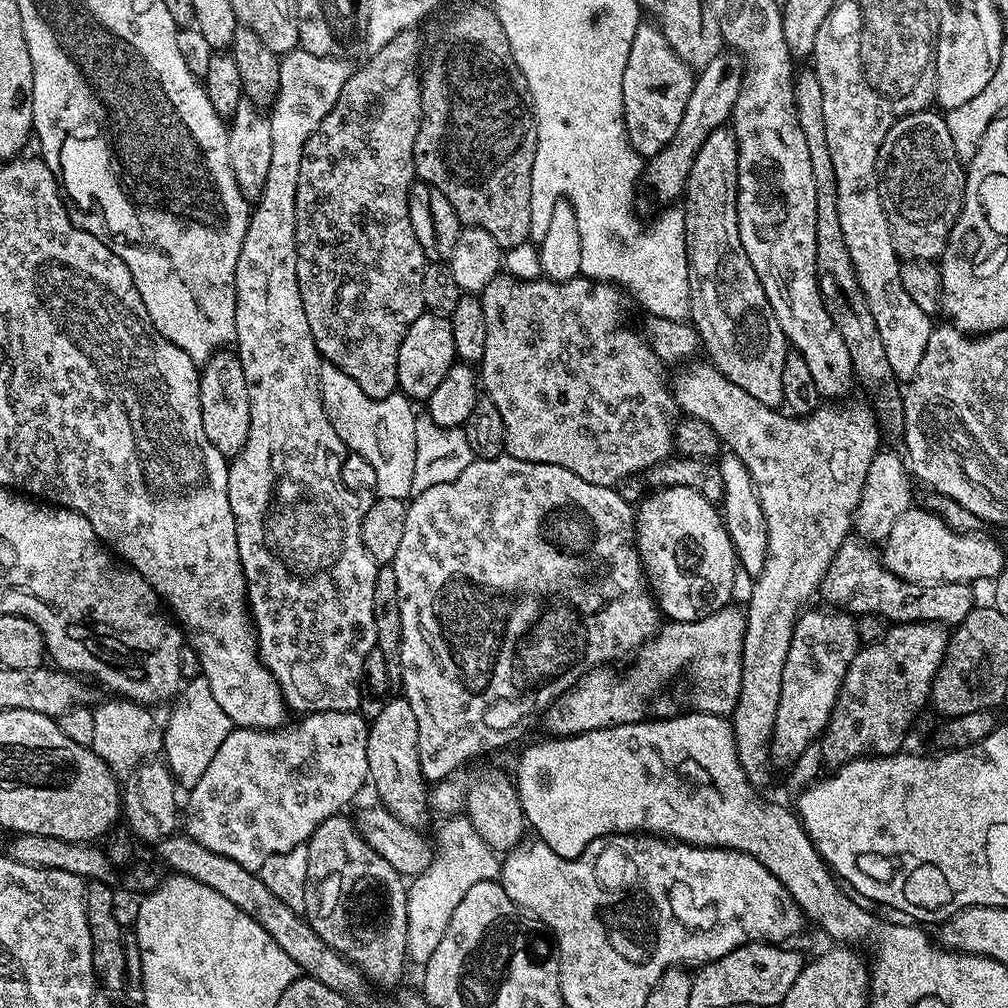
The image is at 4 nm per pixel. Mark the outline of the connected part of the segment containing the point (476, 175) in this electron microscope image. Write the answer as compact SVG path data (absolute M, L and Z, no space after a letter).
M472 4L469 8L461 10L457 16L452 16L444 24L444 29L436 36L432 45L427 45L422 56L420 74L420 97L422 98L422 116L418 138L414 142L414 166L416 175L431 188L437 188L446 196L452 196L450 206L460 208L458 218L465 225L481 228L494 238L494 242L501 249L507 250L517 247L530 237L530 178L534 170L534 154L536 153L536 120L532 117L532 106L528 98L526 82L522 78L522 70L518 70L518 62L514 62L514 54L510 50L510 42L506 42L506 32L502 30L502 24L498 22L496 13L491 7L480 4Z

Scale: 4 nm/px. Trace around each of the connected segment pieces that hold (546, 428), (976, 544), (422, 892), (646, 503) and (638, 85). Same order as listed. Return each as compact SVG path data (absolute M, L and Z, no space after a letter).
M501 274L495 276L484 288L479 297L482 314L486 314L486 354L478 365L478 380L483 395L488 396L490 402L498 406L498 414L502 414L504 451L507 455L526 462L562 466L562 470L570 470L594 486L607 488L635 477L632 476L635 472L647 473L649 468L673 455L674 429L678 423L676 398L672 394L669 377L664 377L665 365L656 357L656 352L647 339L639 331L636 333L630 325L624 324L628 320L628 312L624 309L623 295L625 293L617 285L611 282L593 282L583 274L560 283L547 278L518 280L512 275Z
M913 506L890 526L890 534L882 541L882 559L884 566L889 568L898 578L902 578L911 584L972 584L976 580L995 581L996 575L1006 567L1004 552L985 534L969 534L967 532L956 532L942 518L938 518L932 512L918 509Z
M452 814L445 820L448 821L440 828L440 845L435 845L432 865L407 885L406 946L408 960L417 966L427 964L438 942L442 942L442 934L446 934L446 926L450 926L450 918L454 910L458 910L458 902L466 898L470 886L478 886L478 882L500 879L501 857L488 848L486 842L482 842L482 838L478 838L467 815Z
M661 487L656 490L653 496L645 495L639 501L636 513L636 548L640 552L640 567L644 569L644 575L651 591L654 593L654 599L663 615L669 621L677 620L678 622L694 622L714 614L718 610L729 607L732 595L730 589L734 586L734 570L738 567L736 551L728 537L728 531L724 525L723 515L718 511L717 505L712 504L702 494L698 494L693 488L665 488Z
M642 22L636 27L634 42L630 42L630 54L626 58L626 70L622 73L622 106L628 140L641 157L655 156L675 138L695 77L693 69L674 54L655 23Z

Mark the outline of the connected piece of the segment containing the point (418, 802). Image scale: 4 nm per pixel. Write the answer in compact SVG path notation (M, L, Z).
M403 696L386 700L382 712L369 723L366 756L370 784L376 790L381 807L394 814L403 825L423 829L432 814L430 788L418 762L418 722Z

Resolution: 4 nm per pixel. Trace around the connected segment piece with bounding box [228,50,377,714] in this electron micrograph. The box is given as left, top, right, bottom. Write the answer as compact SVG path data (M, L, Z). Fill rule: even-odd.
M295 50L289 52L280 61L281 68L281 85L278 86L276 101L270 108L270 139L274 142L272 144L270 157L270 170L266 174L266 186L262 188L262 194L259 200L255 201L254 207L250 212L250 219L248 222L248 229L246 230L246 238L242 242L242 254L238 256L238 266L236 267L236 338L234 341L235 351L240 358L240 365L246 374L246 386L250 390L250 434L246 438L246 446L241 450L231 461L228 470L228 493L230 494L230 510L234 514L234 526L238 534L238 554L240 561L244 567L244 577L248 583L248 607L252 622L256 630L256 646L260 649L260 659L272 671L272 677L278 682L280 692L284 695L284 703L288 705L289 709L296 714L307 714L310 712L354 712L359 709L360 698L362 695L362 685L364 683L364 663L366 662L366 654L370 654L370 650L376 647L376 627L374 626L374 581L372 581L372 567L377 564L376 559L372 557L366 550L366 546L362 542L362 522L364 521L365 505L360 504L360 500L351 492L350 489L344 485L344 456L346 457L346 449L342 438L338 438L338 430L334 430L334 426L330 426L330 418L324 409L322 402L322 394L320 393L320 366L322 357L320 351L316 349L314 342L314 334L310 334L310 322L306 322L306 310L302 306L302 294L298 290L298 254L296 253L296 199L298 198L298 170L302 170L302 154L306 142L310 138L310 134L314 134L314 130L318 130L318 126L322 126L322 118L326 118L326 114L330 114L330 110L334 110L334 102L338 102L338 94L342 94L342 86L346 86L346 82L352 77L354 68L349 61L335 60L329 56L319 56L318 54L310 54L303 50ZM276 556L292 556L292 560L276 560Z

